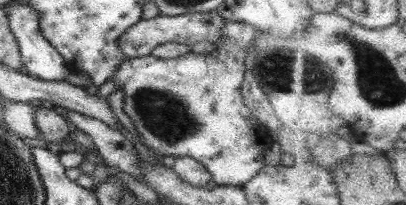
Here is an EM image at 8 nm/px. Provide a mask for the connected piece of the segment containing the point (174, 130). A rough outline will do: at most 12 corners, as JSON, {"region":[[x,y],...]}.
{"region":[[256,29],[210,53],[122,59],[111,81],[151,154],[242,187],[274,138],[241,95]]}

